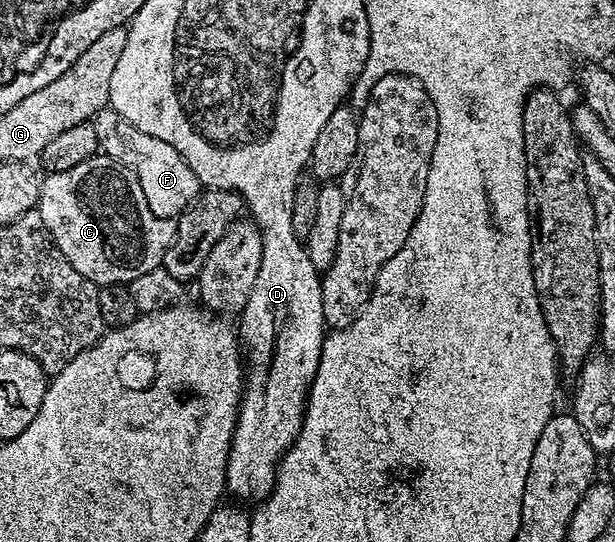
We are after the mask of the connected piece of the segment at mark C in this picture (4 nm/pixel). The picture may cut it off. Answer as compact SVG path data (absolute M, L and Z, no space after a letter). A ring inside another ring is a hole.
M98 154L87 158L87 162L79 162L79 166L71 166L71 170L50 172L41 181L41 199L37 201L36 211L41 213L43 222L63 258L98 286L102 284L128 284L130 280L139 278L139 274L147 274L147 270L162 267L165 251L171 246L177 225L172 219L157 216L147 206L147 198L143 194L143 186L136 174L122 164L116 164L110 156Z

